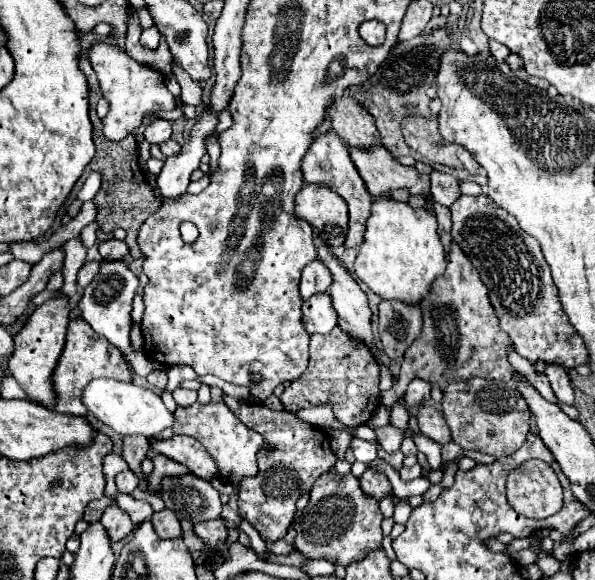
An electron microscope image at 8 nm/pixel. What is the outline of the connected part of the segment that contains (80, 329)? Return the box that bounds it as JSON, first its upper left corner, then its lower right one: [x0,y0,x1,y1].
[54,318,132,416]

